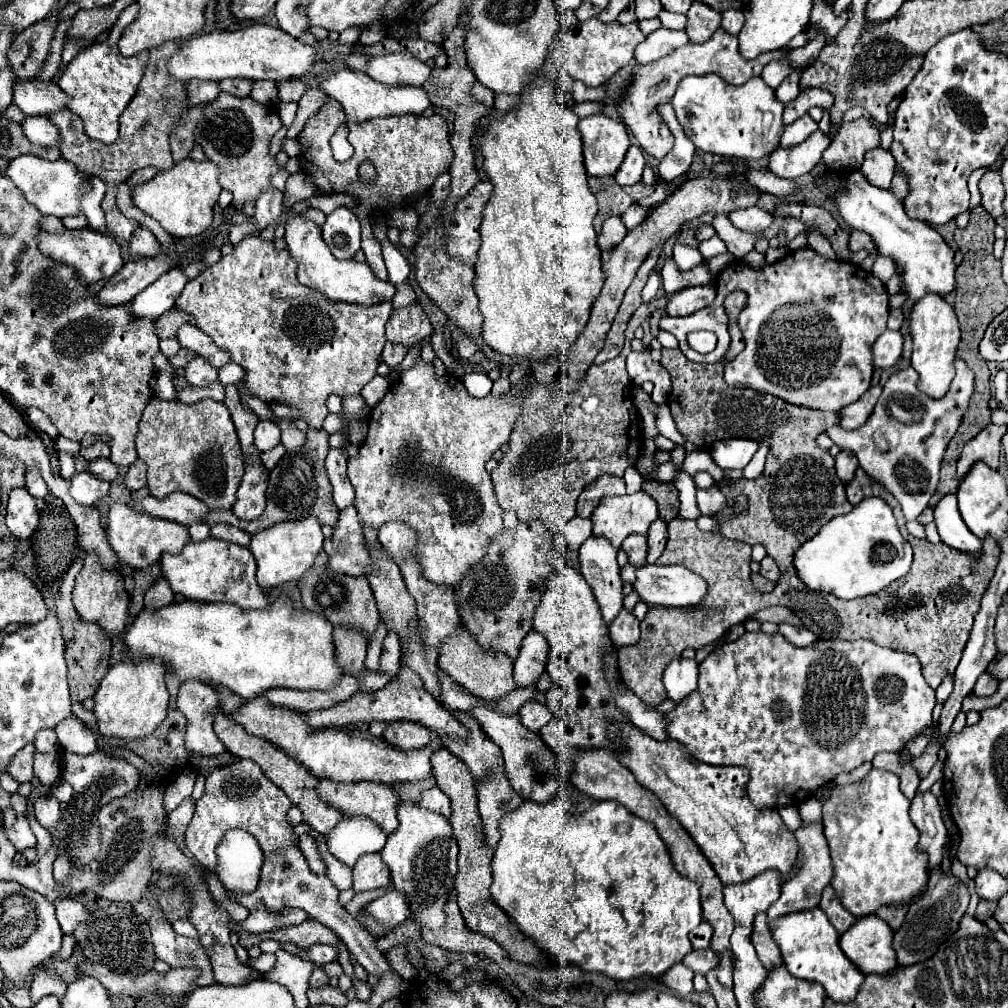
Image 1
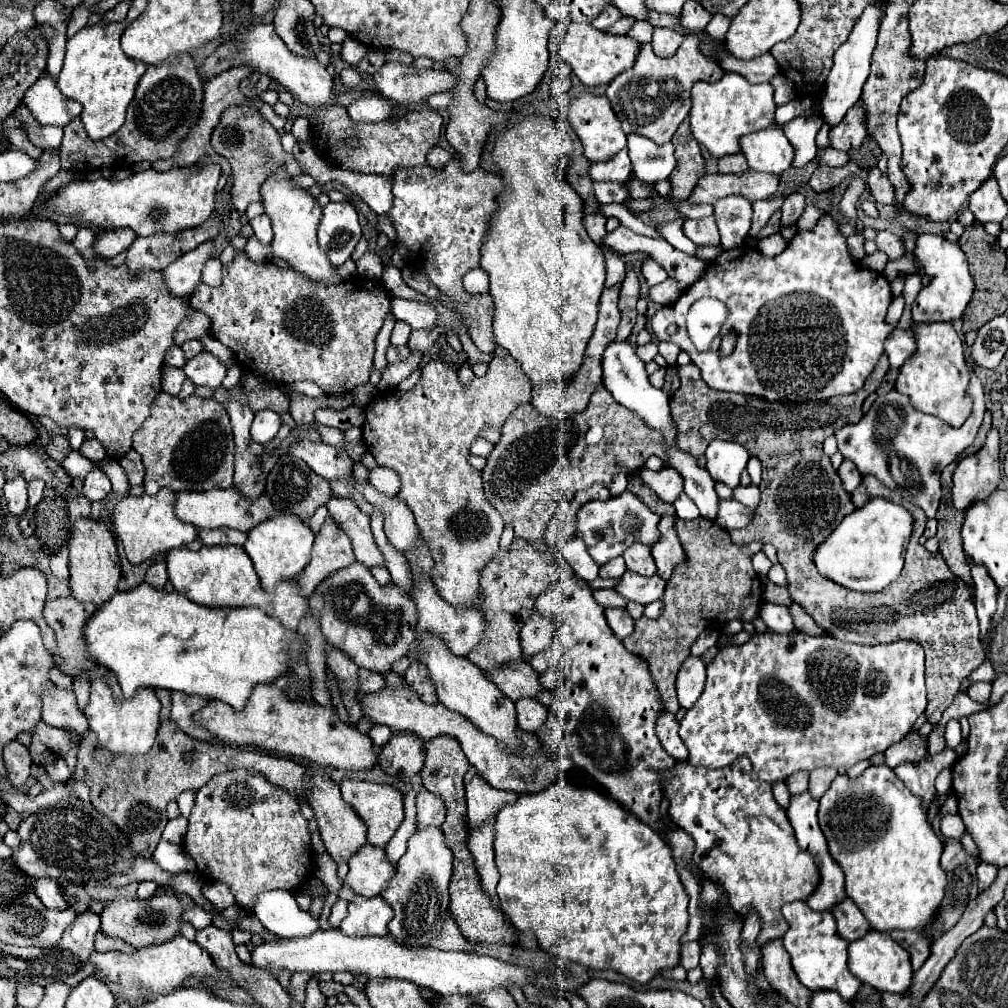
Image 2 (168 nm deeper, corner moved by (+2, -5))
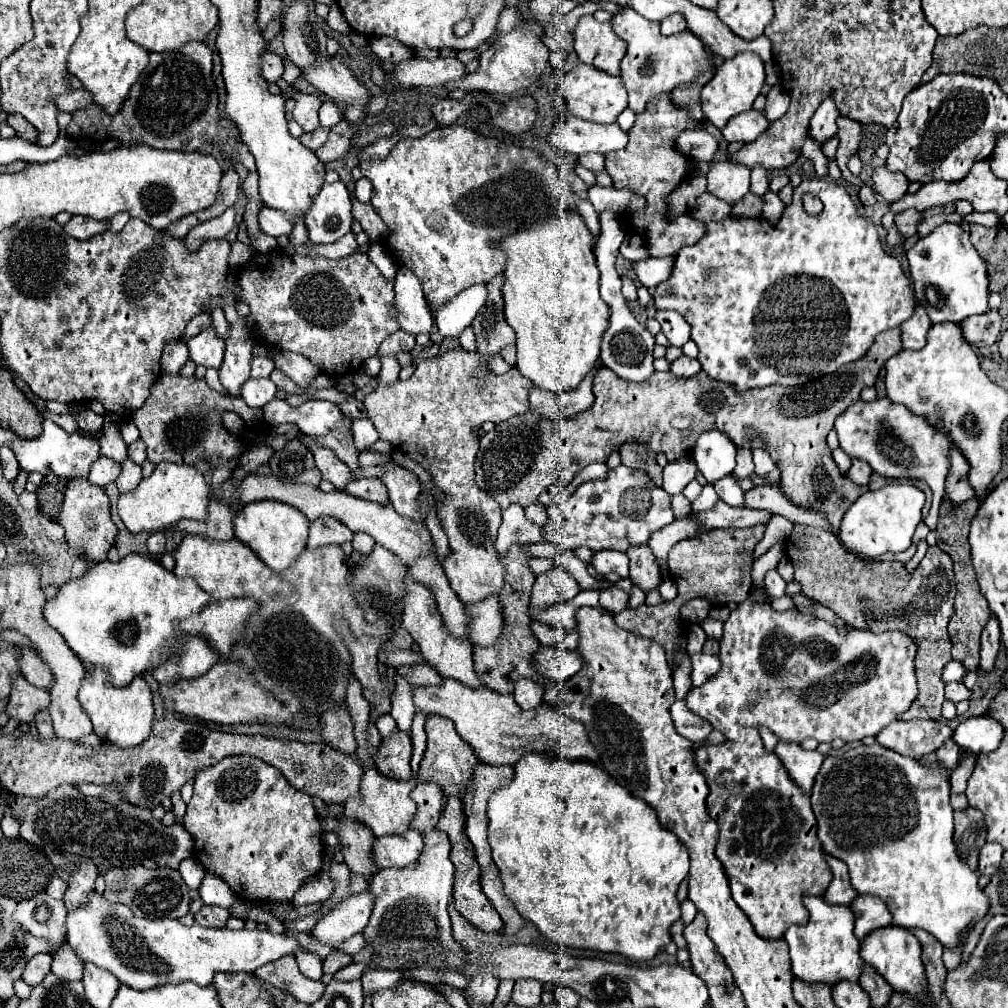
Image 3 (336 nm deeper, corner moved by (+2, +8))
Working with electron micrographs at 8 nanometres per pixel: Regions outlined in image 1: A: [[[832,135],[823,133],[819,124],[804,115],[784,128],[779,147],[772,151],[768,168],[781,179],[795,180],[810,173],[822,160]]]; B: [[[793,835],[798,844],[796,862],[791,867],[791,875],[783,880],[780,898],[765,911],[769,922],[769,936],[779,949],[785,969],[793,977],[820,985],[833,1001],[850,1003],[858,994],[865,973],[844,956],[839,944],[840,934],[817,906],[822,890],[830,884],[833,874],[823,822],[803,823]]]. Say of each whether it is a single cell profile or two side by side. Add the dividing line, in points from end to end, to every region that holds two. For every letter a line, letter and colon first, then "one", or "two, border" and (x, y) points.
A: two, border (818, 128), (796, 144), (786, 147), (779, 146)
B: two, border (816, 906), (808, 910), (800, 910), (778, 916), (769, 922)

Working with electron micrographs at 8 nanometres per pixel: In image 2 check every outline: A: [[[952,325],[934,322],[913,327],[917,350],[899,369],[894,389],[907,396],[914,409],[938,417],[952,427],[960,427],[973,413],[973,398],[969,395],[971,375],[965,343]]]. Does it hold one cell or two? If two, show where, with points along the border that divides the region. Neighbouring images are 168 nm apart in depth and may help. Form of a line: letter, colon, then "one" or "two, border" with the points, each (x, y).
A: one

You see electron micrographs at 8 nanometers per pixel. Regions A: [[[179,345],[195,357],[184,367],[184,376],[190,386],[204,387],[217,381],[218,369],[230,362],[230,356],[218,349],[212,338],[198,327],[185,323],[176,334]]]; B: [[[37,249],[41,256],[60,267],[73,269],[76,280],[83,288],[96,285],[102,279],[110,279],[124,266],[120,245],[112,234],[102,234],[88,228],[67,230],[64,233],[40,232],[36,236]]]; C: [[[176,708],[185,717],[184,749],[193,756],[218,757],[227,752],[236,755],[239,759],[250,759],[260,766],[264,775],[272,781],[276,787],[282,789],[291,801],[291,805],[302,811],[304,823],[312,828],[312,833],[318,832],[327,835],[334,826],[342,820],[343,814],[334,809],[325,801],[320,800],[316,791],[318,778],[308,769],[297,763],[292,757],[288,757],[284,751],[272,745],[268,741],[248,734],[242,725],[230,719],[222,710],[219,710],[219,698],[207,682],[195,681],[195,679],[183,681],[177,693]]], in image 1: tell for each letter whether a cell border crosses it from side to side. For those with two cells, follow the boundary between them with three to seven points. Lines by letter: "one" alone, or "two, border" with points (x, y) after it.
A: two, border (195, 356), (201, 356), (217, 369)
B: one
C: two, border (219, 710), (213, 716), (212, 730), (227, 751)

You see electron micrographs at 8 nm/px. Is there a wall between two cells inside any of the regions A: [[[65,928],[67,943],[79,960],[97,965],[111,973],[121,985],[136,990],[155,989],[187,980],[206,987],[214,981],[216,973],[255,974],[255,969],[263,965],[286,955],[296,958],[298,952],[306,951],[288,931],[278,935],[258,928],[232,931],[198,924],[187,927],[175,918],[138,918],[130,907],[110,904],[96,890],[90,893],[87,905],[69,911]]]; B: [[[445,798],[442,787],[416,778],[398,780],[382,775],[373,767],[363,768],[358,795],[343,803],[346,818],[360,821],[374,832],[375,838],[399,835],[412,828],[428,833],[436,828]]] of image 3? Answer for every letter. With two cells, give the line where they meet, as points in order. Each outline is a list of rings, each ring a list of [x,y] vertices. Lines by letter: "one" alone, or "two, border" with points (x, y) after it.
A: one
B: two, border (417, 781), (410, 793), (410, 797), (416, 806), (409, 822), (410, 827)

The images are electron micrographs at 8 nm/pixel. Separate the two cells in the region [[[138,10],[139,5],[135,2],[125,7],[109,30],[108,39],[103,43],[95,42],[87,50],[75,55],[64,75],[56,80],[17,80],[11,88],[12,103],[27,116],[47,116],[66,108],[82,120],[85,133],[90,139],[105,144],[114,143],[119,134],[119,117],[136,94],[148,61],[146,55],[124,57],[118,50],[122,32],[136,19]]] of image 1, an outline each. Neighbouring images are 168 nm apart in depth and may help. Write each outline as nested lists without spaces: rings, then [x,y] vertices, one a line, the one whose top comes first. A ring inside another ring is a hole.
[[[135,2],[125,7],[109,30],[108,39],[103,43],[95,42],[87,50],[79,52],[70,61],[64,75],[56,78],[58,87],[67,96],[66,110],[82,120],[85,133],[90,139],[105,144],[116,141],[119,134],[119,117],[136,94],[148,61],[146,55],[124,57],[118,50],[122,32],[136,19],[138,10],[139,5]]]
[[[17,80],[11,88],[12,103],[27,116],[47,116],[67,105],[67,96],[56,80]]]

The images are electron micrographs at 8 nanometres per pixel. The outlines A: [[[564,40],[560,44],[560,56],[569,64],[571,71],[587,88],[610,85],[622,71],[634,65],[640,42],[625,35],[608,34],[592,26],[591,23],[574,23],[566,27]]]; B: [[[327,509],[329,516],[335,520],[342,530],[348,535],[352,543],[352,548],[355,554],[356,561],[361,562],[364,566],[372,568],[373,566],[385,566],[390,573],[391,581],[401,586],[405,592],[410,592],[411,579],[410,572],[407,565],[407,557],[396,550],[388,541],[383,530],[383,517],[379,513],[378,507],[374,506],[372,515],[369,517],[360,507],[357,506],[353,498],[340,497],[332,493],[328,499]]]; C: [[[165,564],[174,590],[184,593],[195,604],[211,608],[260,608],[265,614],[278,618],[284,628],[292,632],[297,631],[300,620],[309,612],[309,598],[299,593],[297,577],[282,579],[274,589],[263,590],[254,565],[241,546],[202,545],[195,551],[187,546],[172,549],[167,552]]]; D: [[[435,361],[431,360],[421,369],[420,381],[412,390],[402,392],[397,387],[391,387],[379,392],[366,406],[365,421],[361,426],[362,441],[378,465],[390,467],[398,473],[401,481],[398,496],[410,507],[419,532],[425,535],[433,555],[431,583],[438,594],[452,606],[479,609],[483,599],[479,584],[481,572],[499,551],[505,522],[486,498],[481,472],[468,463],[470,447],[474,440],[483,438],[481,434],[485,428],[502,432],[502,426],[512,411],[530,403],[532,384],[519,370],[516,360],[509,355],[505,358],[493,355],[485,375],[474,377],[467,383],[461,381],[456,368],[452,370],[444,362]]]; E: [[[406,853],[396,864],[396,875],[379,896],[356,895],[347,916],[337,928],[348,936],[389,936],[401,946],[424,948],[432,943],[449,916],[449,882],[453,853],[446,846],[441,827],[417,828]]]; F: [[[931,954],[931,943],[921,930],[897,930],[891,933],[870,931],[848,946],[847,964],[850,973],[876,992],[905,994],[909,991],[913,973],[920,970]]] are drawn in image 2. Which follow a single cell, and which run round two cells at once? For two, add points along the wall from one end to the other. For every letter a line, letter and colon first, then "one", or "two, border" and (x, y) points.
A: one
B: two, border (369, 517), (373, 541), (385, 565)
C: one
D: one
E: two, border (379, 896), (393, 911), (392, 916), (387, 922), (387, 934)
F: two, border (890, 933), (909, 954), (913, 972)

